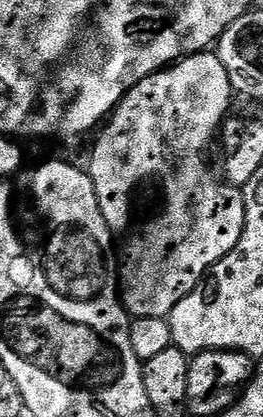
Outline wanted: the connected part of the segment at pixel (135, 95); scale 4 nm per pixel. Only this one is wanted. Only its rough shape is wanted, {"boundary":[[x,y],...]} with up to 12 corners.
{"boundary":[[217,52],[140,79],[90,153],[122,304],[164,317],[240,243]]}

